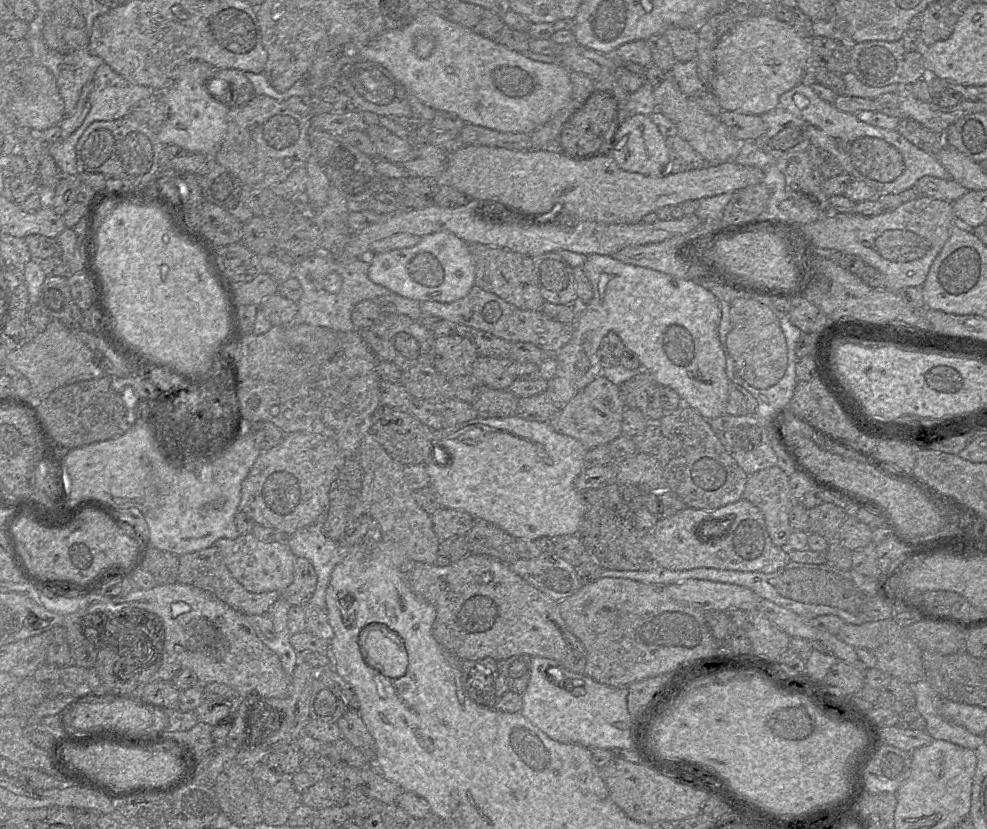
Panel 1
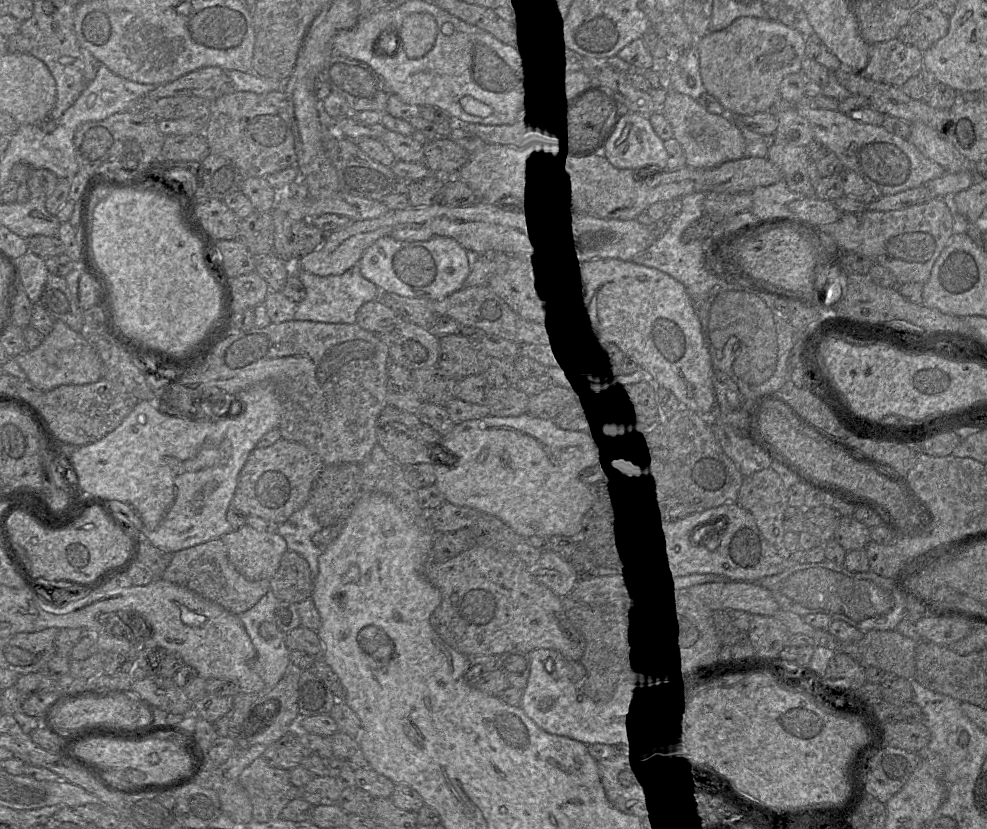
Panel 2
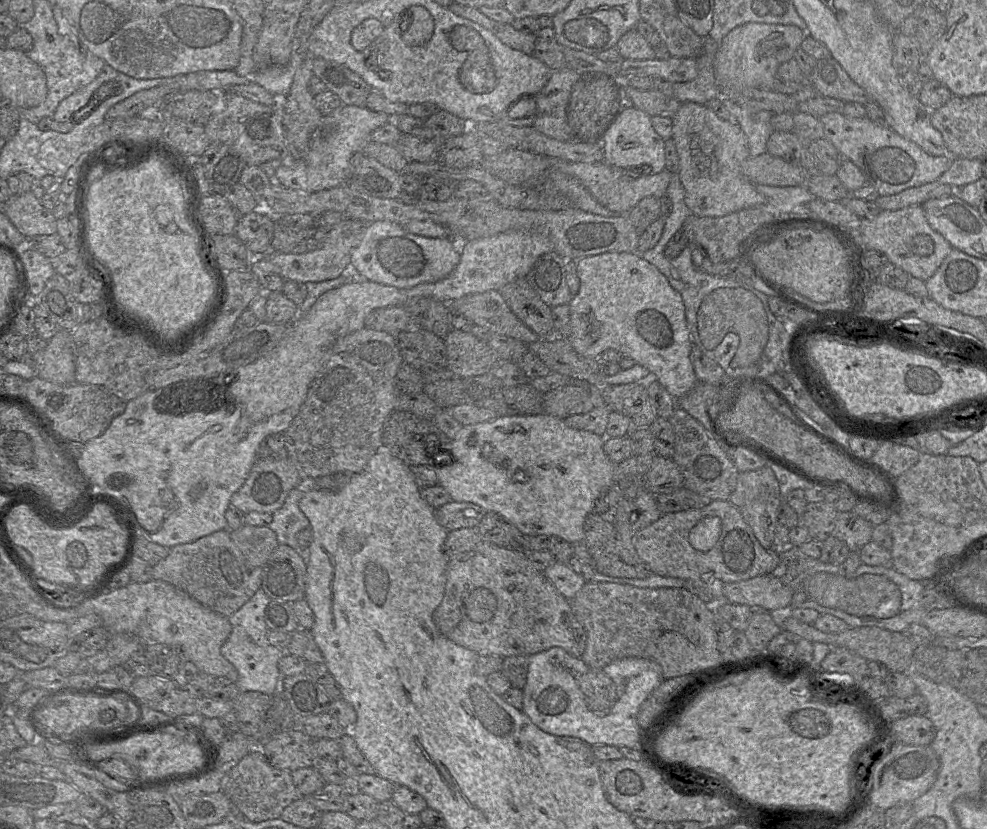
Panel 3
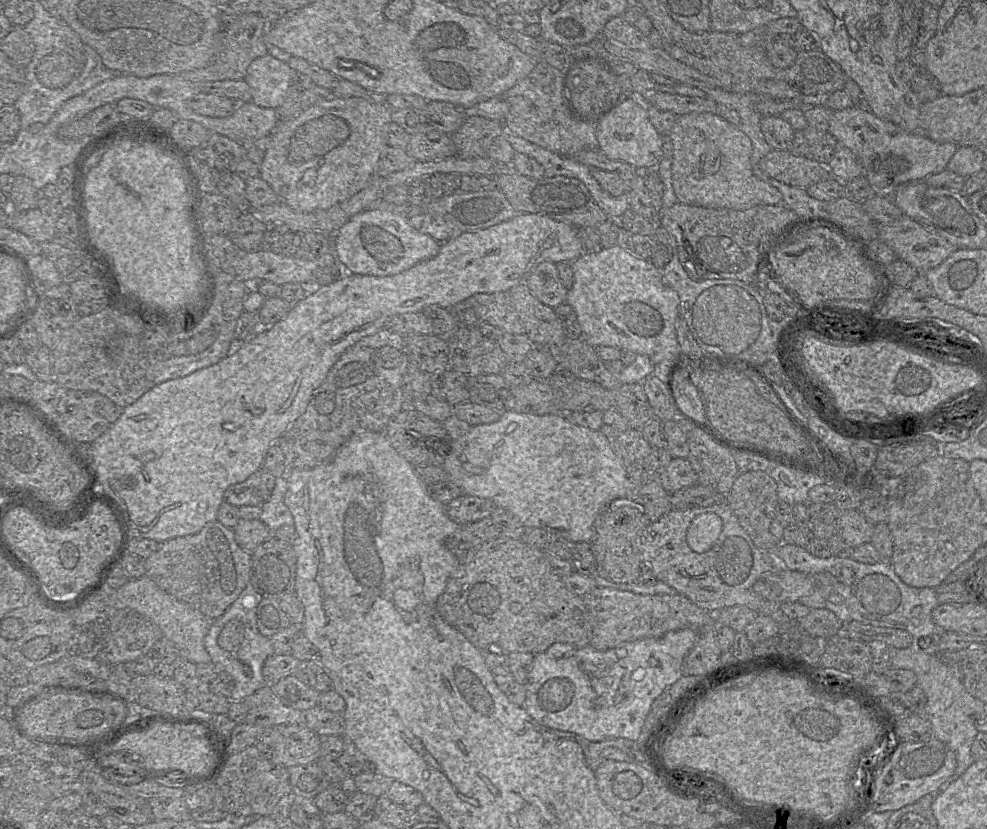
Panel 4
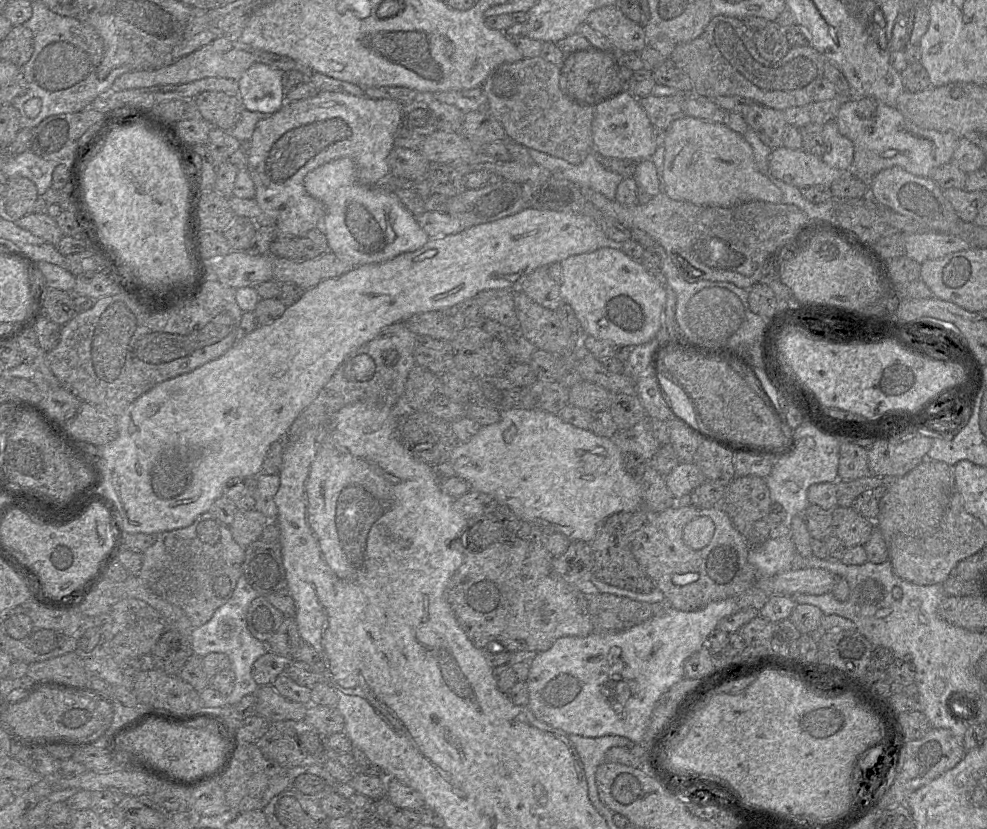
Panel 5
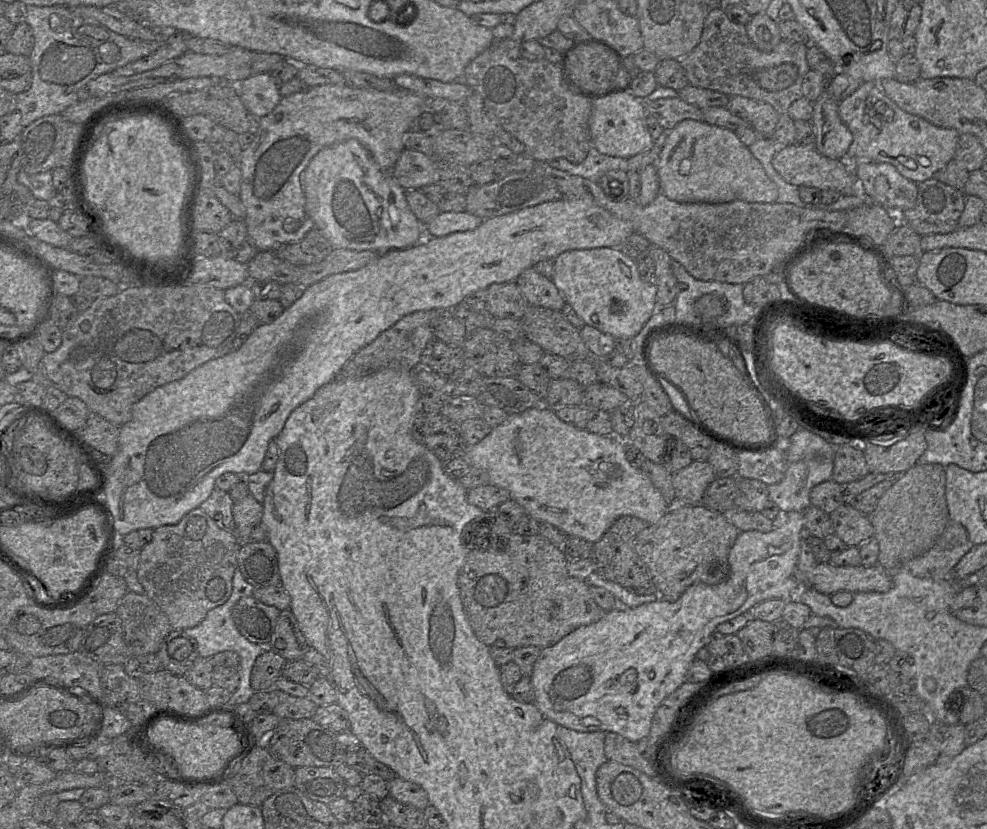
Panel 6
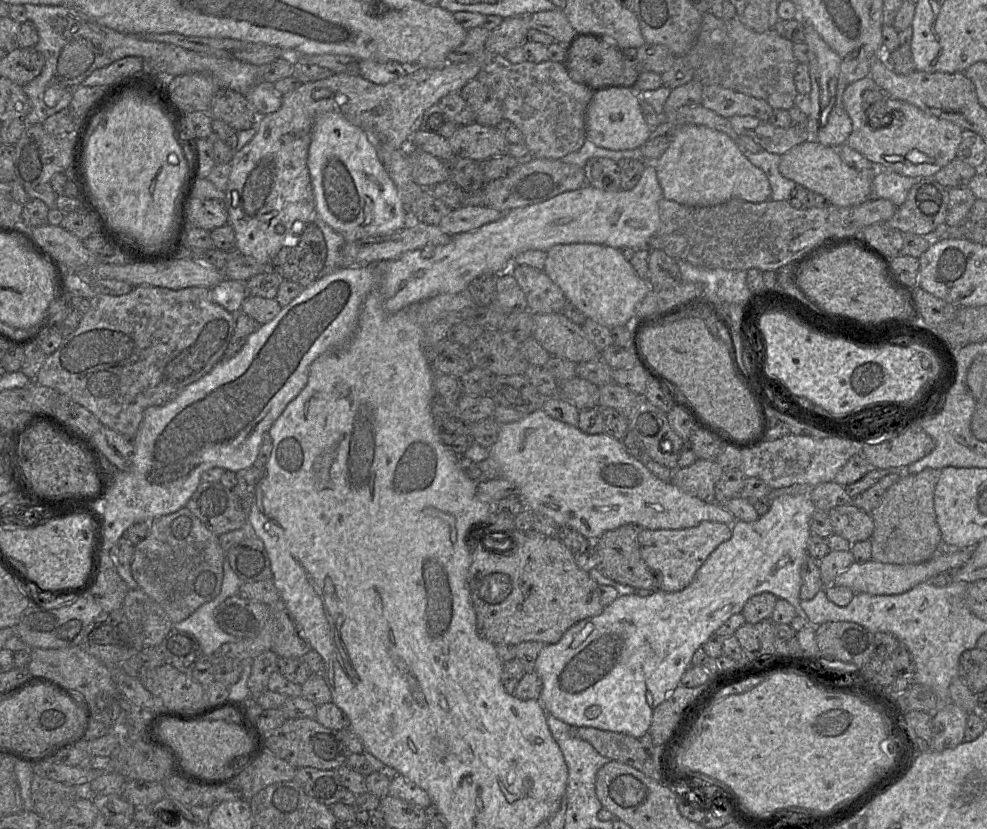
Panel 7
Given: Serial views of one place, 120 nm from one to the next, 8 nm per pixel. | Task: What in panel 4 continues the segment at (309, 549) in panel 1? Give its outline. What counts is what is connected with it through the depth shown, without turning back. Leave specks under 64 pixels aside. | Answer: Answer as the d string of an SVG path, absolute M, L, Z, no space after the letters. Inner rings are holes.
M283 477L276 478L270 499L261 506L260 520L270 529L272 536L280 527L294 525L294 518L284 504L286 491L286 480Z

